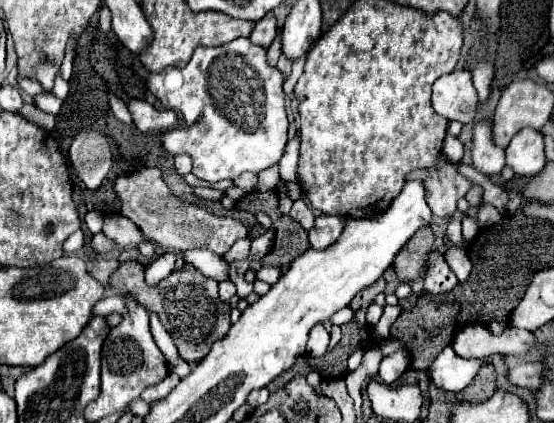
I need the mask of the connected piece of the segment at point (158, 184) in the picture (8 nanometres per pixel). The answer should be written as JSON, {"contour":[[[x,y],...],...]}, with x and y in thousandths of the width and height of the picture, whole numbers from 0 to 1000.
{"contour":[[[264,395],[231,414],[213,414],[206,433],[206,452],[220,475],[220,508],[231,513],[260,551],[264,565],[282,570],[289,584],[303,593],[321,593],[325,579],[329,593],[379,589],[394,603],[404,603],[422,579],[422,570],[448,560],[448,541],[437,527],[415,518],[415,522],[401,522],[397,532],[401,513],[390,513],[365,489],[332,480],[318,461],[310,461],[303,452],[300,428],[292,423],[292,400],[285,395]]]}

